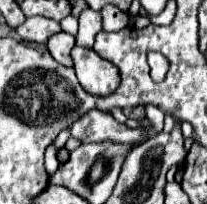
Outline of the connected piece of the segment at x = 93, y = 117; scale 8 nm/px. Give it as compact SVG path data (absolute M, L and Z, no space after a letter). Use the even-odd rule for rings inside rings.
M89 110L77 122L73 122L71 136L79 138L83 144L103 142L103 140L123 144L123 142L143 142L145 138L149 138L141 128L131 130L125 124L117 122L109 112L101 110Z

